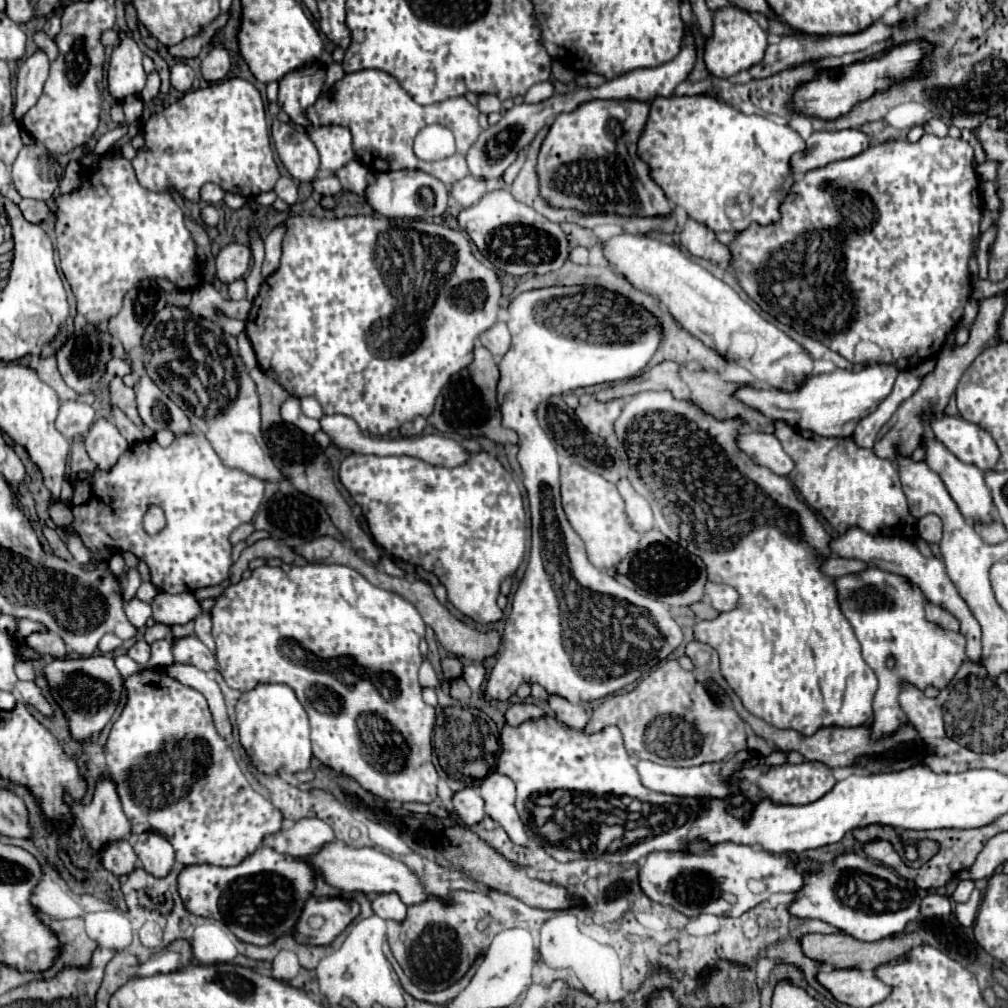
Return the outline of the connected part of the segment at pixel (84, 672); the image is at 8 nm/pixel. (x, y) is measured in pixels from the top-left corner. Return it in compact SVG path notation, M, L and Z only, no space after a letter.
M88 657L88 659L46 659L44 673L48 677L50 693L62 707L64 715L68 717L70 733L76 741L86 741L94 733L100 733L104 725L110 721L114 707L122 695L122 677L114 667L112 657Z

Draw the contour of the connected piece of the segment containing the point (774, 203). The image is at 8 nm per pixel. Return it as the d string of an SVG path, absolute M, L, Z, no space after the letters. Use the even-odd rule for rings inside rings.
M694 95L694 97L668 97L668 99L654 99L650 107L648 127L640 137L638 151L640 157L652 167L652 179L662 187L664 195L678 207L686 209L688 217L704 223L714 233L718 231L732 231L740 233L748 229L752 223L758 225L772 225L780 221L780 205L790 195L794 183L792 171L792 155L806 149L804 139L790 129L788 125L774 123L762 115L744 115L732 109L722 99L714 99L708 95ZM748 195L750 207L746 217L732 219L728 209L740 207L740 197Z

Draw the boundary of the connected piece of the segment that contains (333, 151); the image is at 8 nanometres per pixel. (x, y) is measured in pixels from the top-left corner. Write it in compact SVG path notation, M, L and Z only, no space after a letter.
M310 127L308 133L320 153L320 169L324 173L334 173L334 163L348 163L354 159L356 153L348 127Z

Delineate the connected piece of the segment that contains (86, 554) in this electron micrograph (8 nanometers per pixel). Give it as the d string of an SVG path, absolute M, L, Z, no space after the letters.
M70 535L68 539L66 539L66 545L68 545L68 549L70 549L70 553L72 553L72 557L74 557L74 563L78 563L78 565L86 565L92 557L98 557L96 553L92 555L84 545L82 545L82 541L80 541L80 537L74 537L74 535Z

